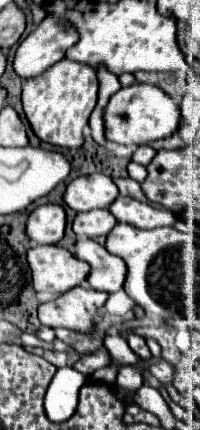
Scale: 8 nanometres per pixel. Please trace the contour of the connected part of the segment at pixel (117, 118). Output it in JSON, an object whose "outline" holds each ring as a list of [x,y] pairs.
{"outline":[[[132,84],[128,88],[120,88],[108,102],[104,112],[104,132],[110,142],[126,144],[126,146],[142,146],[150,144],[154,140],[170,138],[174,132],[178,132],[182,124],[180,108],[174,104],[174,100],[160,88],[152,84]]]}

